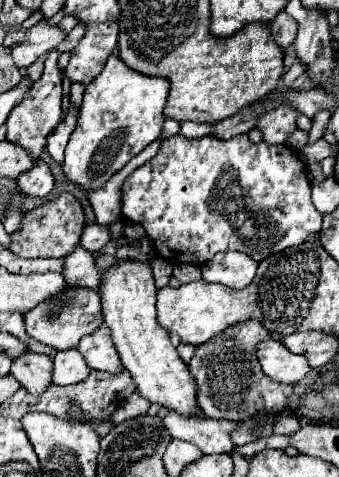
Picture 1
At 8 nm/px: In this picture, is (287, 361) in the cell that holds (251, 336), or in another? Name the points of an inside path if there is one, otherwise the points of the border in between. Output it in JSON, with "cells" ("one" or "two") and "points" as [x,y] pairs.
{"cells":"two","points":[[272,339],[262,342],[257,351],[262,370],[274,382],[295,385]]}

